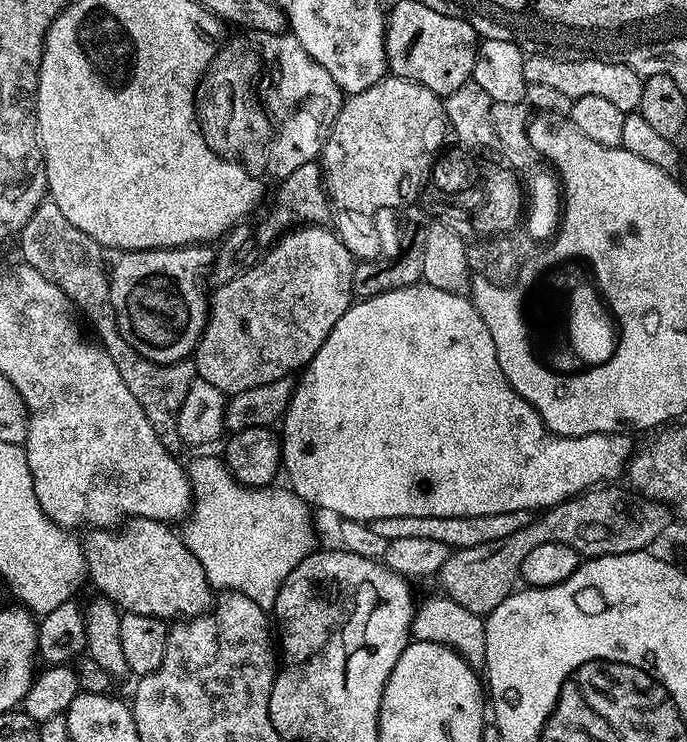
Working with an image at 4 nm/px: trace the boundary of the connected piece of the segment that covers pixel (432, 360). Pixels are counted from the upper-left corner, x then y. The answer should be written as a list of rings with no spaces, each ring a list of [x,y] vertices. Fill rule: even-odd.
[[[425,282],[411,284],[409,288],[403,288],[402,290],[390,290],[390,294],[378,294],[369,300],[360,300],[358,306],[348,308],[346,314],[342,314],[342,318],[338,318],[338,322],[334,326],[334,330],[330,330],[326,342],[322,342],[322,346],[316,351],[314,358],[299,373],[296,380],[296,391],[293,392],[292,401],[289,402],[288,410],[284,414],[282,427],[284,427],[284,432],[282,431],[282,468],[286,476],[288,472],[289,482],[287,481],[287,483],[290,485],[291,491],[295,492],[305,504],[313,509],[325,508],[328,512],[337,512],[337,517],[345,520],[363,520],[365,522],[371,522],[378,518],[402,516],[409,516],[410,518],[474,518],[478,514],[506,514],[506,510],[522,510],[523,512],[535,513],[537,510],[553,508],[554,505],[562,503],[563,500],[569,500],[572,496],[578,496],[590,488],[604,486],[615,481],[612,479],[619,472],[621,475],[627,469],[634,455],[634,447],[632,448],[631,442],[624,437],[627,436],[624,434],[557,436],[555,432],[550,431],[542,422],[540,415],[530,406],[530,402],[523,400],[510,386],[510,382],[506,382],[506,378],[498,366],[498,354],[494,350],[494,338],[490,336],[490,330],[486,326],[486,322],[478,314],[476,305],[472,303],[471,299],[468,296],[459,296],[458,294],[446,293],[445,290],[435,289],[434,286]]]

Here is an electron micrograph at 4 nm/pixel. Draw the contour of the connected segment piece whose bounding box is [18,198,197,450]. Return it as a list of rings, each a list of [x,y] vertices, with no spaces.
[[[51,198],[45,199],[44,203],[38,206],[38,210],[34,210],[34,214],[30,214],[30,222],[26,222],[26,226],[18,234],[19,240],[19,259],[23,263],[29,264],[34,270],[38,270],[38,274],[42,274],[42,278],[57,284],[78,309],[79,315],[81,317],[84,315],[92,323],[92,328],[96,331],[97,336],[95,339],[110,358],[110,362],[114,362],[114,366],[118,366],[118,374],[122,374],[122,382],[132,386],[134,398],[138,398],[138,406],[142,406],[142,414],[146,414],[146,418],[150,422],[154,434],[158,434],[162,446],[169,450],[181,447],[182,441],[178,434],[178,410],[182,410],[182,402],[186,402],[186,394],[190,394],[192,381],[197,379],[195,363],[191,359],[187,359],[179,360],[176,364],[156,364],[153,360],[148,360],[142,354],[138,354],[138,350],[134,350],[134,346],[130,346],[130,342],[126,342],[126,338],[122,338],[110,302],[110,290],[108,289],[110,276],[106,271],[106,264],[104,268],[105,253],[100,244],[94,242],[94,238],[90,238],[90,234],[82,234],[82,230],[78,230],[78,226],[74,226],[74,222],[66,219],[66,214],[62,214],[62,210],[58,210],[58,206]]]

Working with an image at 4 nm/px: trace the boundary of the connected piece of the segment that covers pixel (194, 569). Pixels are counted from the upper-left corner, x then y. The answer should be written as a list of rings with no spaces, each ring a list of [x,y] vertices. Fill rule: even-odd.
[[[132,518],[121,532],[108,533],[108,530],[96,530],[93,536],[83,537],[84,566],[87,579],[97,588],[99,595],[112,601],[121,613],[150,614],[161,618],[176,616],[191,618],[207,613],[213,607],[214,595],[206,574],[194,558],[191,550],[184,545],[183,539],[168,529],[169,525],[162,520],[141,520]]]

